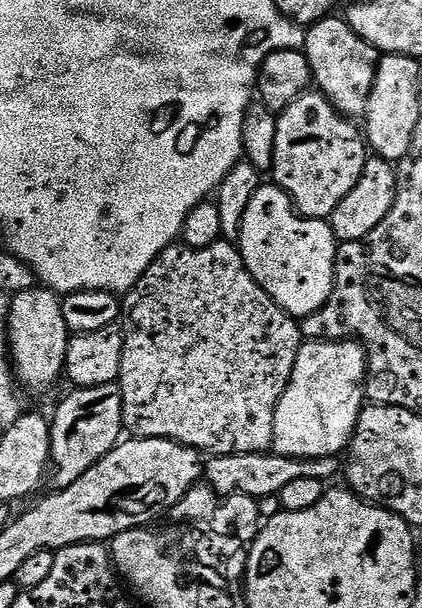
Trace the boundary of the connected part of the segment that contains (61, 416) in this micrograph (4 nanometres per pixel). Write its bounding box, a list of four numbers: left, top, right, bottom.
[50,383,124,490]

